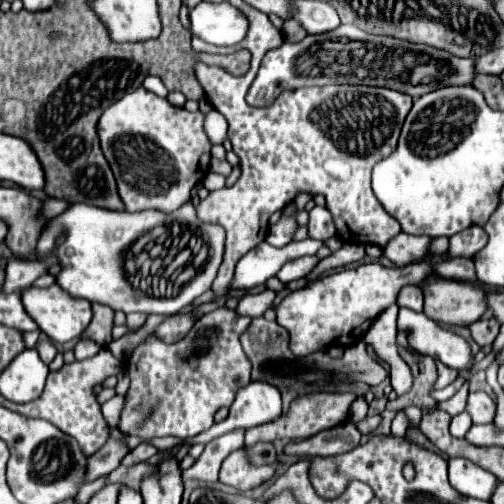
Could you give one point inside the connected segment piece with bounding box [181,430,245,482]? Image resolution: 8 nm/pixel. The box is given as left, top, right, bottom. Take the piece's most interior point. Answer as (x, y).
(207, 467)

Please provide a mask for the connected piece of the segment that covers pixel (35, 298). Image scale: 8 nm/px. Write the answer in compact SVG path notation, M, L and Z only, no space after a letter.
M57 284L49 288L27 288L23 292L23 306L27 308L27 314L37 322L37 326L57 344L71 342L75 338L81 338L83 330L91 322L91 302L87 300L75 300L67 292L63 292Z

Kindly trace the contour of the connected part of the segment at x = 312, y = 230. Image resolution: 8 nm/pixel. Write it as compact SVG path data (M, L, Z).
M315 206L309 212L309 238L327 240L331 236L335 236L335 226L329 210L325 206Z

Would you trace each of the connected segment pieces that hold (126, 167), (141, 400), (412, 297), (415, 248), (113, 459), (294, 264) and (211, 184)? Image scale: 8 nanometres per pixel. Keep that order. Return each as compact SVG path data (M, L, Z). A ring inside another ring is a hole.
M145 88L111 104L97 122L97 134L127 212L175 212L189 202L191 188L207 174L211 142L203 130L203 114L177 108Z
M219 306L201 316L191 332L175 344L163 344L151 332L125 360L131 386L125 394L117 428L141 440L161 436L189 438L211 428L215 424L215 412L221 406L229 406L239 388L249 384L251 362L239 340L249 324L249 316Z
M405 286L401 288L399 292L399 300L397 300L399 306L407 306L415 312L421 312L423 310L423 292L415 286Z
M401 232L387 244L383 254L391 262L395 262L399 268L403 268L415 260L425 258L429 254L429 246L431 246L429 236L411 236L411 234Z
M107 440L107 444L99 452L95 452L93 456L87 458L87 472L85 472L83 484L89 484L89 482L97 480L99 476L111 474L121 464L121 458L127 452L129 450L123 444L119 444L115 440Z
M301 256L301 258L289 260L289 262L277 272L277 278L279 278L283 284L289 284L289 282L293 282L293 280L297 280L297 278L307 276L317 262L319 262L319 260L317 260L315 256Z
M209 172L209 174L203 178L203 186L205 186L207 190L219 190L219 188L225 186L225 182L227 182L227 176L223 176L223 174L213 174L213 172Z

